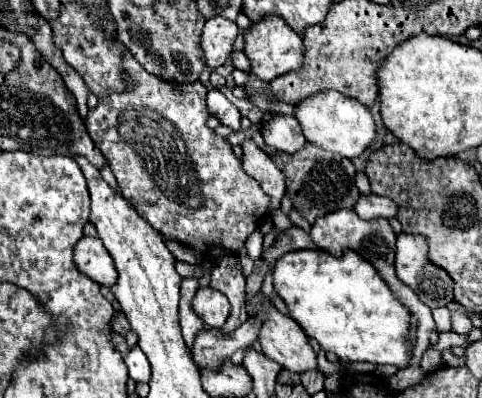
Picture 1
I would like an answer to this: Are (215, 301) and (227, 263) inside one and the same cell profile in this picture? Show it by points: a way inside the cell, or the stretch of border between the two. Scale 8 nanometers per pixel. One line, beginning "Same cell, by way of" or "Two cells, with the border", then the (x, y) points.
Two cells, with the border (209, 285), (223, 292), (231, 304), (229, 318), (222, 328), (219, 329)

